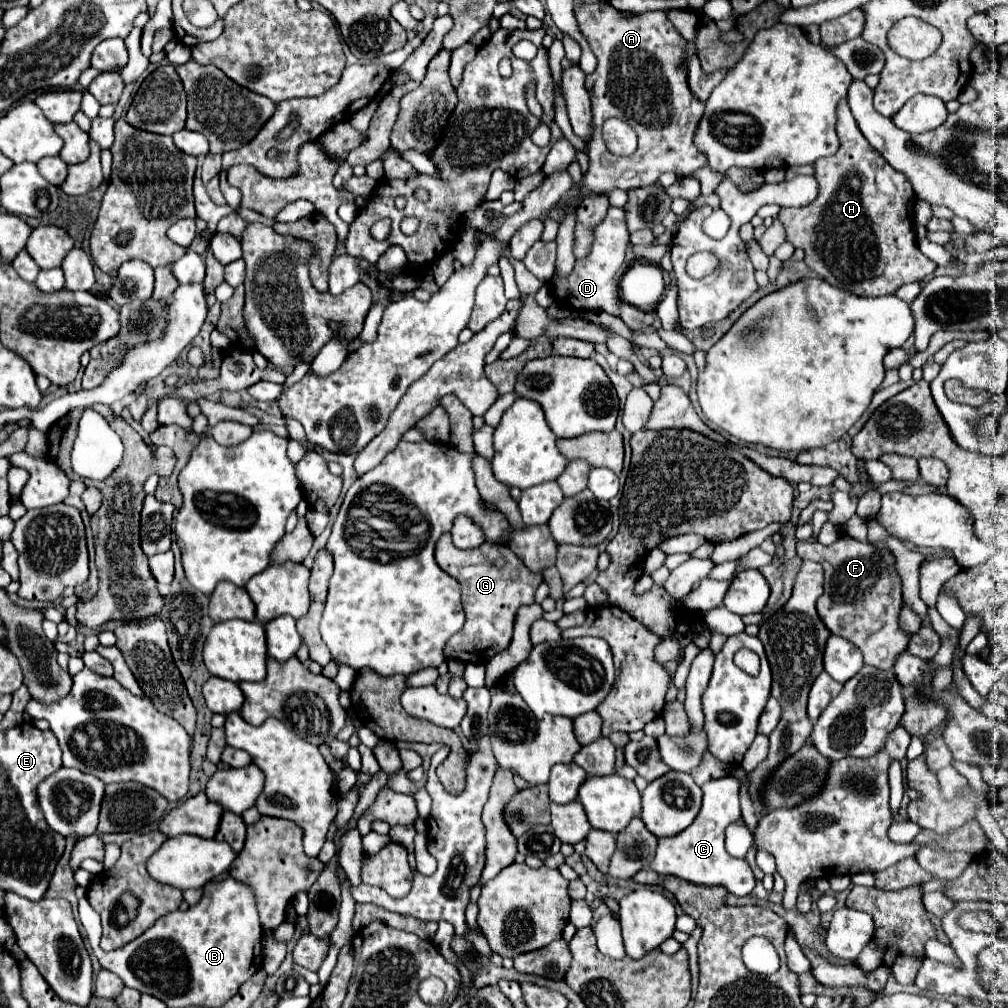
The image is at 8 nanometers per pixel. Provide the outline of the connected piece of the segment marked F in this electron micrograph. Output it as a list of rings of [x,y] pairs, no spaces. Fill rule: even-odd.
[[[842,535],[830,547],[824,547],[820,543],[802,541],[796,545],[796,551],[798,551],[798,557],[818,561],[824,567],[824,573],[826,573],[824,593],[820,595],[820,599],[816,603],[818,615],[824,621],[824,625],[834,635],[840,635],[840,637],[852,641],[862,651],[866,665],[872,665],[878,669],[892,669],[896,655],[902,653],[908,645],[908,635],[904,631],[900,631],[900,627],[898,627],[898,611],[902,605],[902,589],[900,589],[902,585],[900,585],[900,577],[896,575],[896,569],[894,569],[894,557],[890,553],[878,553],[872,545],[860,543],[848,535]]]

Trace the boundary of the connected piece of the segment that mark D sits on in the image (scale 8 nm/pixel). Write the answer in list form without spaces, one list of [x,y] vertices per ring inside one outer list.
[[[610,207],[606,219],[594,229],[594,243],[592,251],[582,259],[576,261],[574,271],[566,279],[554,277],[554,297],[556,303],[566,307],[566,301],[576,311],[606,311],[618,315],[618,289],[614,285],[614,275],[624,263],[624,255],[630,243],[630,233],[626,227],[626,213],[622,207]]]

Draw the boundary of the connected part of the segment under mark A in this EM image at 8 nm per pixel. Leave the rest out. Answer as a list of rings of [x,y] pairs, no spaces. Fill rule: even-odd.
[[[576,1],[576,21],[598,59],[596,71],[586,75],[586,91],[592,103],[592,137],[586,143],[590,167],[580,181],[580,195],[566,199],[562,207],[554,205],[542,219],[552,219],[556,223],[562,223],[568,209],[576,209],[580,199],[588,193],[608,195],[614,189],[630,191],[648,187],[666,171],[688,177],[706,163],[706,157],[692,143],[694,129],[704,113],[704,103],[690,93],[686,73],[676,71],[684,39],[674,31],[664,11],[646,11],[642,15],[624,17],[622,11],[608,1]],[[608,117],[618,117],[636,129],[638,149],[630,157],[608,153],[600,133],[602,123]]]

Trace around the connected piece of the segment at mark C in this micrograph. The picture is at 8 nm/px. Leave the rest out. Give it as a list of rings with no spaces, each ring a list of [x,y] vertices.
[[[722,777],[702,785],[704,799],[700,817],[696,817],[696,821],[684,833],[680,833],[680,837],[666,837],[658,841],[658,851],[650,869],[660,875],[676,875],[688,879],[696,885],[722,885],[738,897],[748,895],[756,883],[752,869],[744,859],[734,859],[724,849],[726,827],[742,817],[738,803],[738,789],[740,783],[734,777]]]

